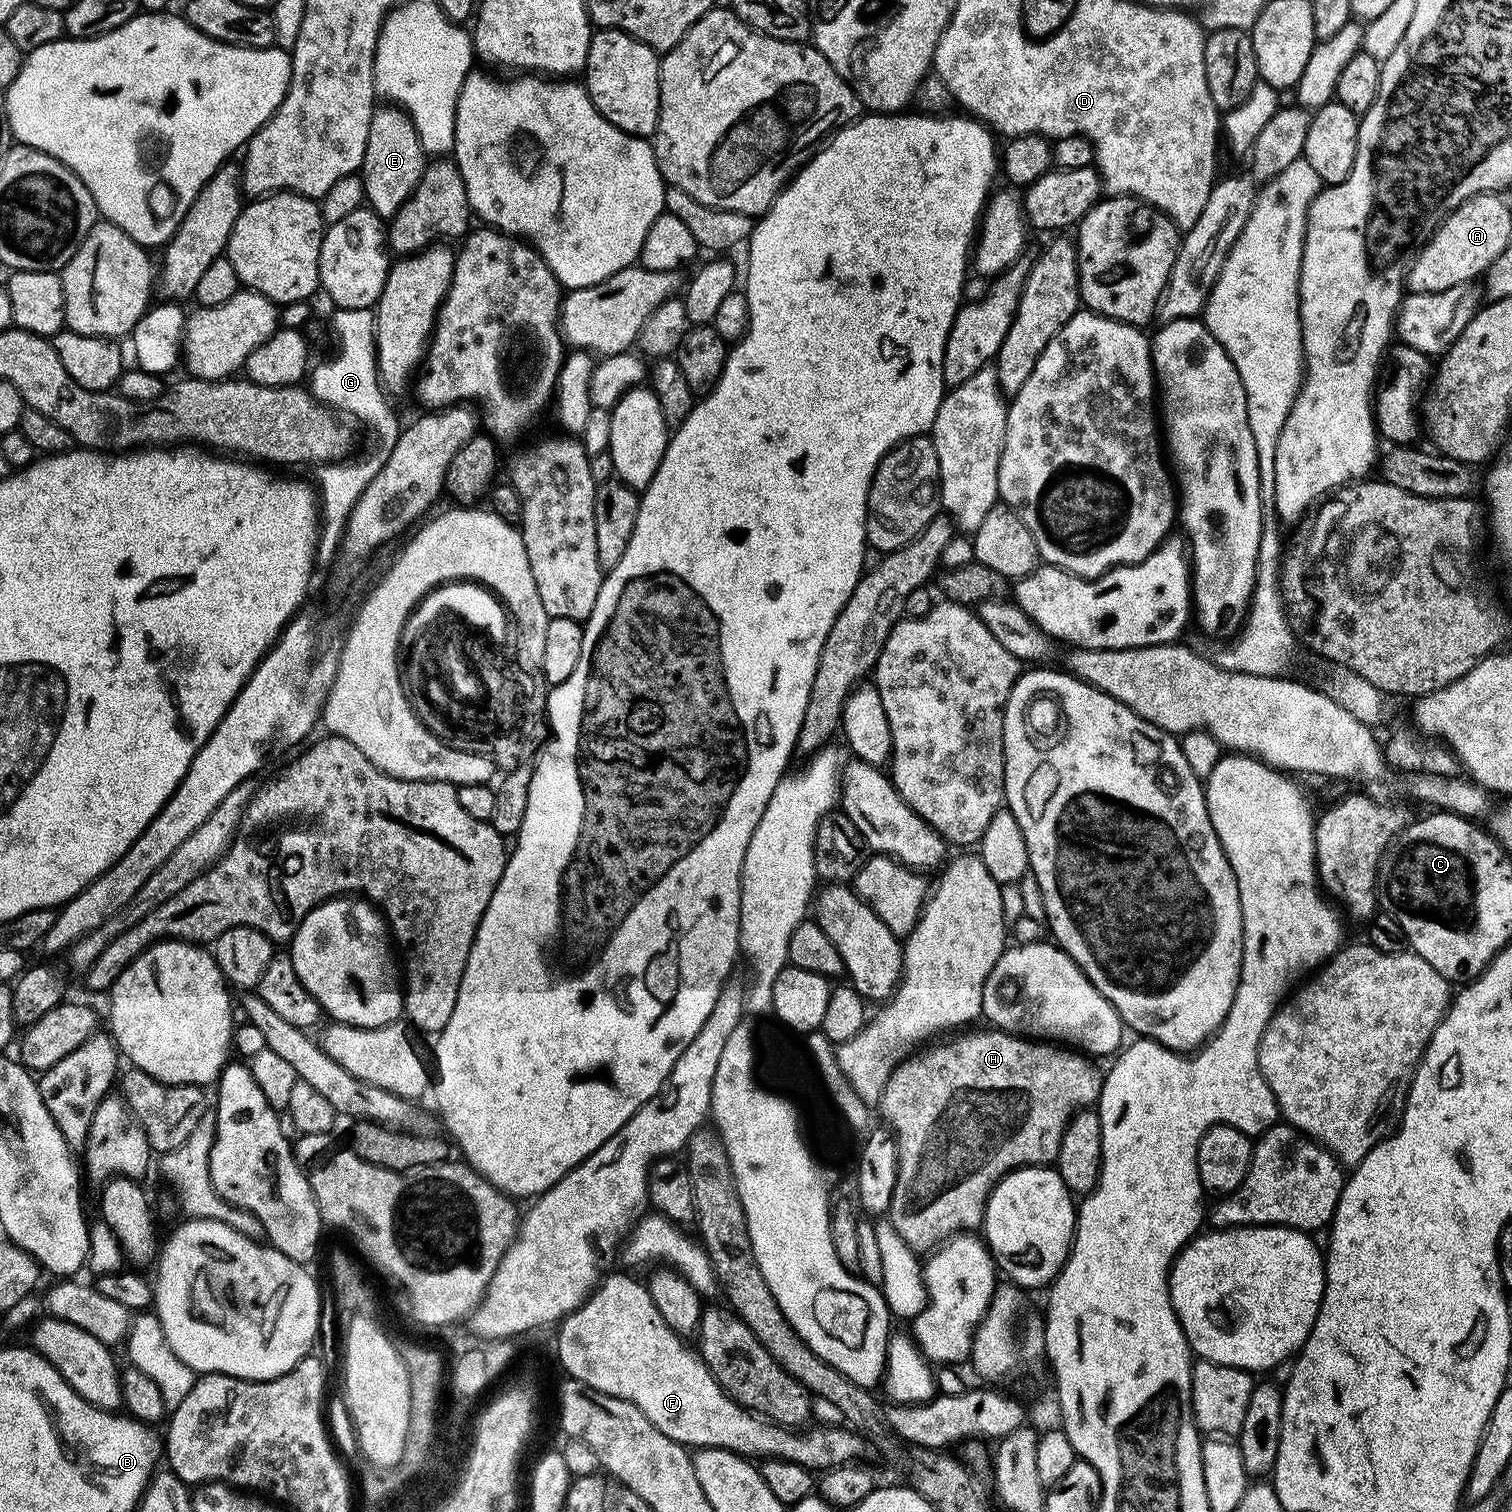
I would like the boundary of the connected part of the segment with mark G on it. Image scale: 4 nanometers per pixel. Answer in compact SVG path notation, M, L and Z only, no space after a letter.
M336 308L333 313L332 332L336 335L336 353L329 360L322 361L317 368L315 365L311 369L310 391L320 403L349 417L357 416L378 435L391 437L397 428L392 421L389 397L380 382L380 371L376 365L375 311L372 308Z

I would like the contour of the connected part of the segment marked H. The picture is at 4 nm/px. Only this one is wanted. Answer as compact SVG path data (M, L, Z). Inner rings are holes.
M1003 1030L988 1031L992 1032L968 1032L965 1036L956 1036L953 1040L946 1041L945 1044L936 1044L933 1048L910 1057L909 1060L901 1059L889 1073L884 1093L880 1095L878 1111L884 1115L883 1123L895 1136L898 1150L898 1178L894 1182L894 1194L886 1219L893 1224L894 1230L901 1235L906 1246L916 1254L931 1253L952 1236L968 1234L979 1229L984 1222L984 1207L988 1196L992 1193L992 1187L1015 1168L1051 1165L1058 1154L1058 1146L1062 1146L1062 1134L1071 1122L1072 1116L1081 1108L1093 1107L1100 1099L1104 1076L1092 1065L1095 1063L1087 1055L1068 1046L1057 1046L1052 1042L1037 1042L1020 1034L1009 1034Z

